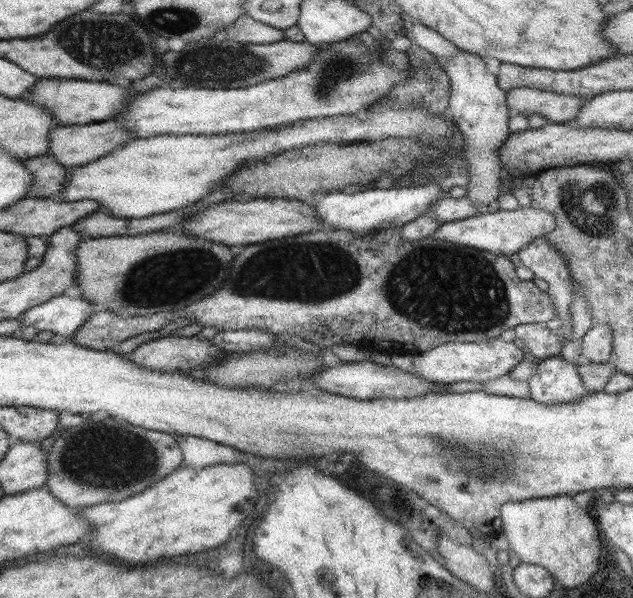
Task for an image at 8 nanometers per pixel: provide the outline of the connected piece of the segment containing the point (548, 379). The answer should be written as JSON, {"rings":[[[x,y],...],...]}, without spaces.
{"rings":[[[559,356],[539,361],[527,385],[530,398],[547,406],[573,403],[589,393],[581,383],[577,364],[568,363]]]}

